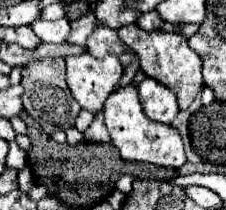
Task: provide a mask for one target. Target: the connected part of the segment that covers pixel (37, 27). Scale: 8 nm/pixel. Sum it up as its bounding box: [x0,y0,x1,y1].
[31,19,69,43]

